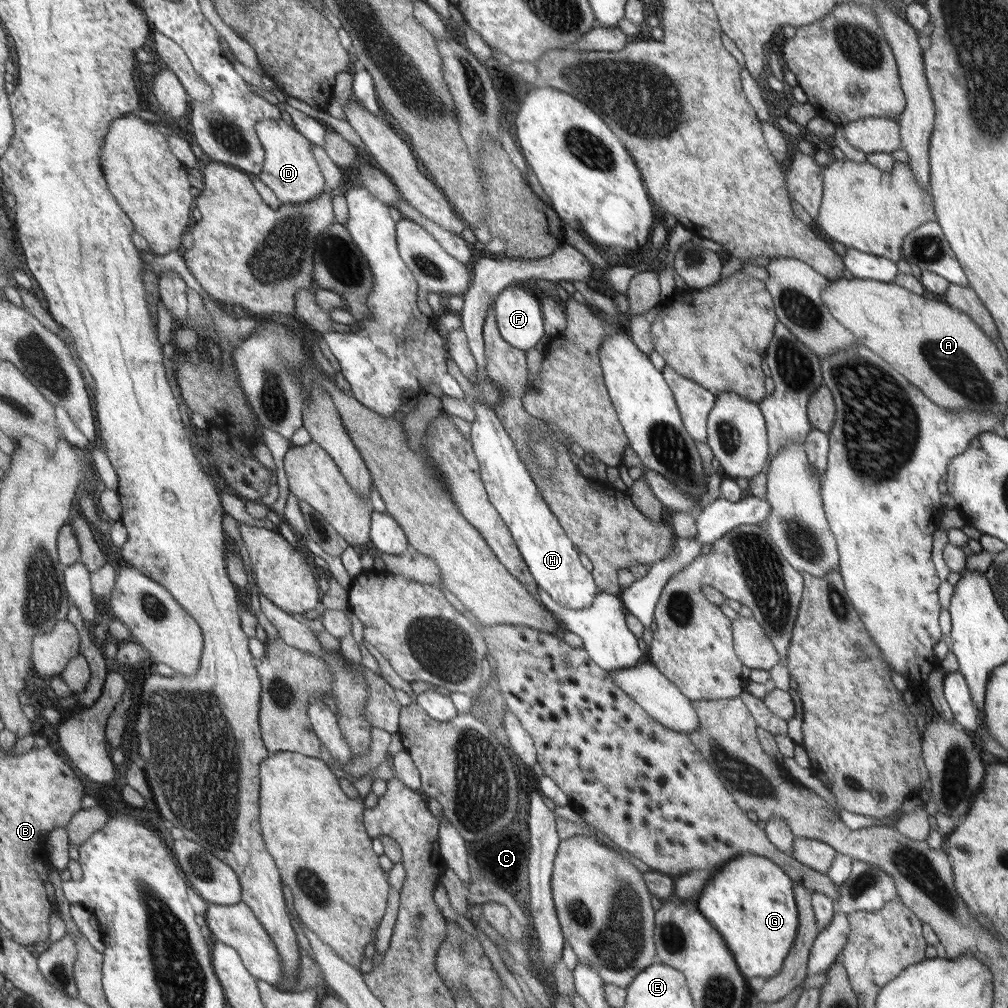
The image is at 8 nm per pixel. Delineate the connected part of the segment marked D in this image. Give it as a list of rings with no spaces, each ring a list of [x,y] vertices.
[[[282,119],[257,122],[254,131],[265,150],[261,172],[256,176],[274,191],[283,205],[294,205],[314,199],[323,188],[323,176],[312,152],[312,144],[293,125]]]

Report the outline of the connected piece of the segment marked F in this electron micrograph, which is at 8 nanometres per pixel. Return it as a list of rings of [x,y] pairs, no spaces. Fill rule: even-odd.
[[[515,286],[503,289],[495,298],[493,312],[502,339],[525,354],[543,336],[539,300],[522,289]]]

